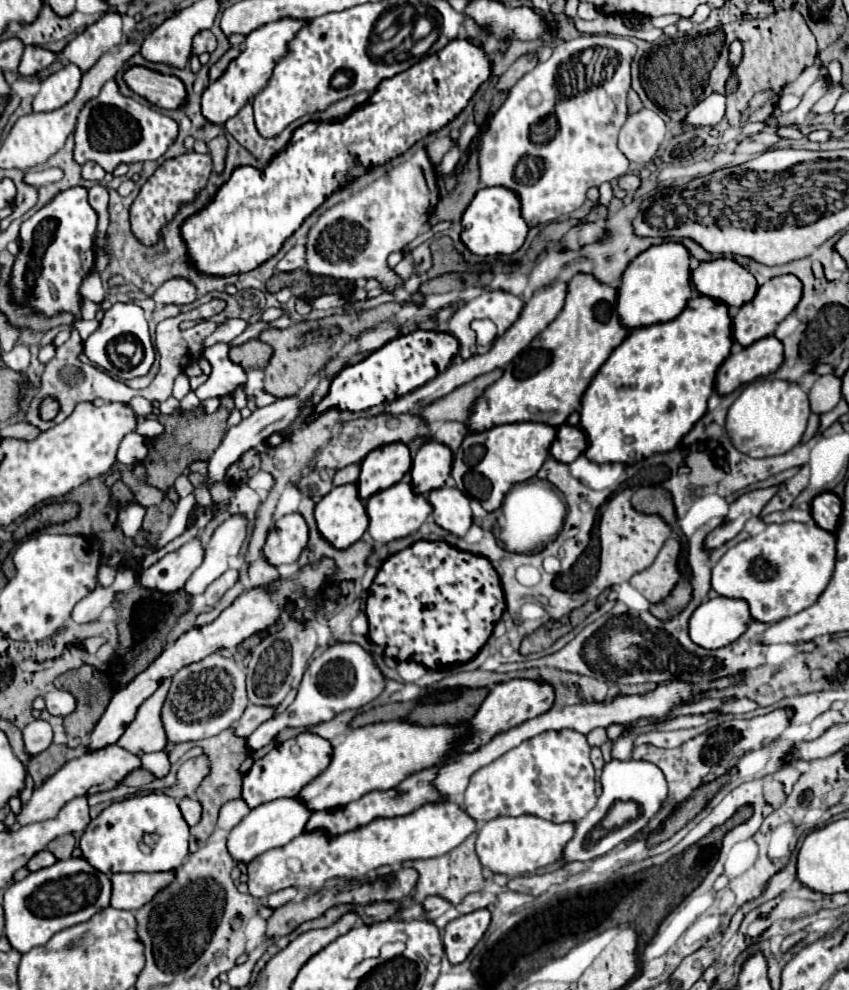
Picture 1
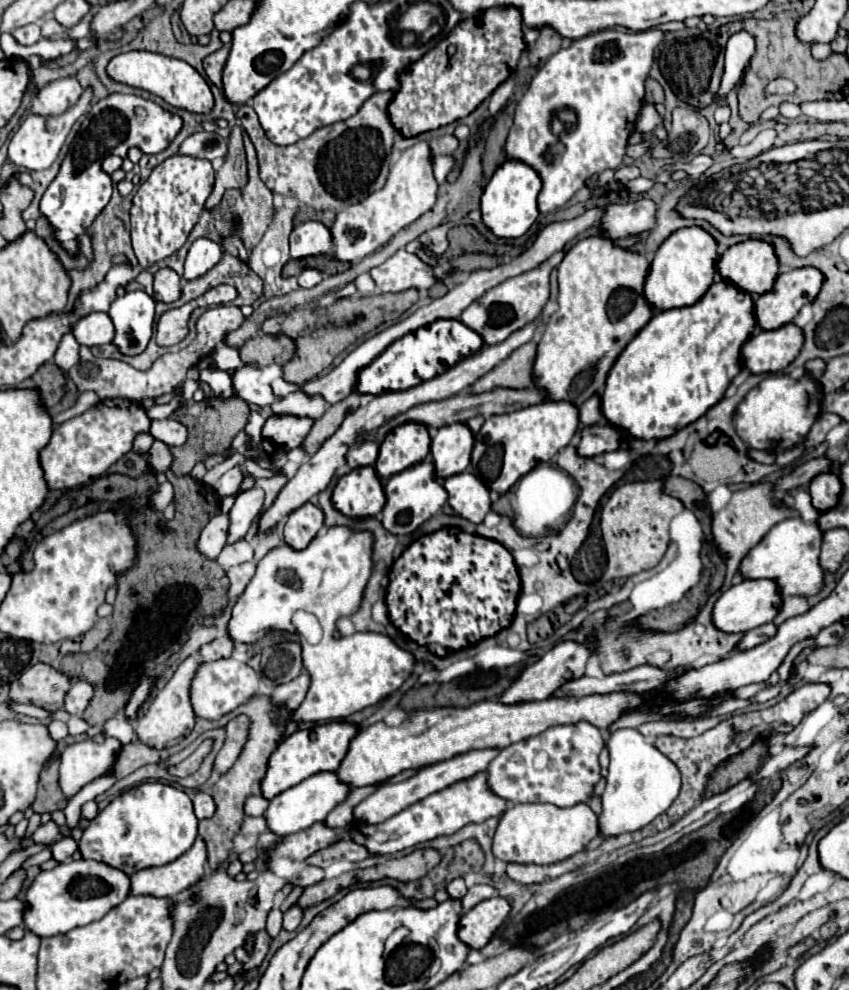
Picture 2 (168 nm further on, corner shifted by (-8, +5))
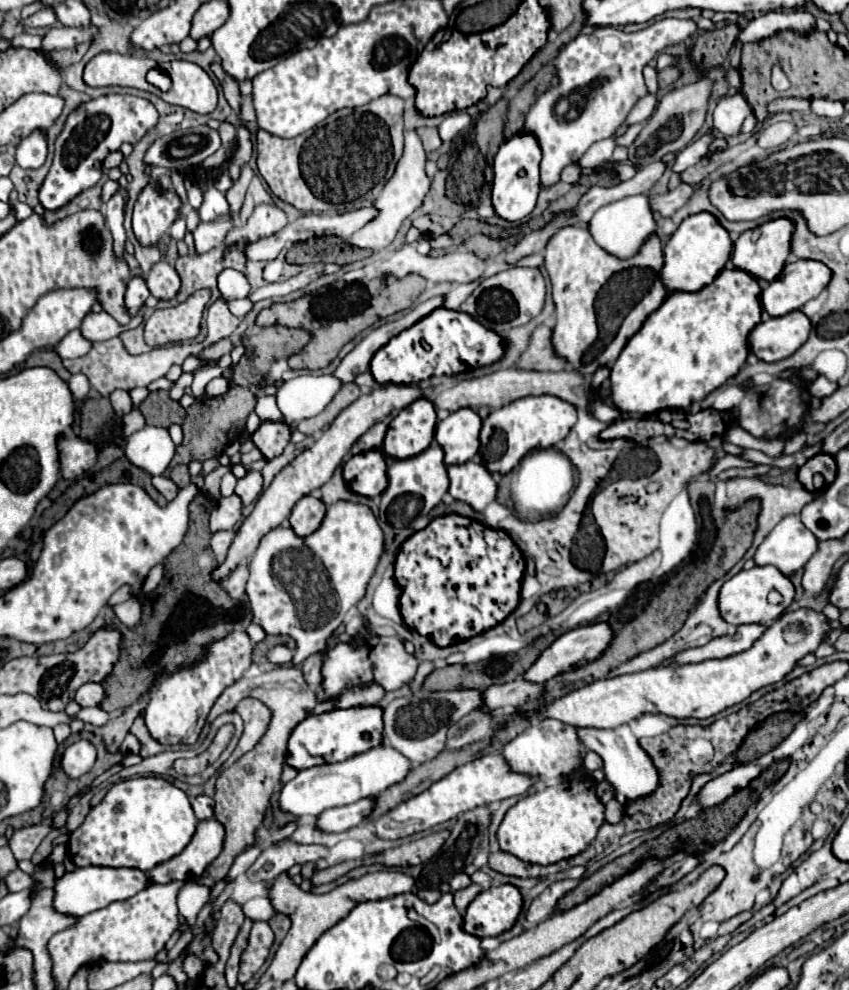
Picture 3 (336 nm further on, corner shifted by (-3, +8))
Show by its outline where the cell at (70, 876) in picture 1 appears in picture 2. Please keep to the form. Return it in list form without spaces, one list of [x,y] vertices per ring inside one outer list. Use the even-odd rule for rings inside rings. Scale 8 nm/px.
[[[70,860],[54,870],[40,872],[24,892],[24,900],[30,904],[30,910],[26,910],[24,916],[24,926],[42,938],[64,934],[72,928],[100,920],[108,910],[124,902],[128,894],[130,878],[122,874],[122,870],[114,870],[112,866],[94,860]]]

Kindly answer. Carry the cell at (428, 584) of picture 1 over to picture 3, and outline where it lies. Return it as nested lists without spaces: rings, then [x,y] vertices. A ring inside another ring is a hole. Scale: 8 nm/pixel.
[[[461,515],[437,517],[425,529],[411,535],[397,553],[395,581],[401,589],[399,597],[401,617],[409,629],[431,639],[437,647],[461,643],[505,621],[505,617],[519,603],[523,573],[525,573],[523,555],[505,531],[483,527],[481,523]]]

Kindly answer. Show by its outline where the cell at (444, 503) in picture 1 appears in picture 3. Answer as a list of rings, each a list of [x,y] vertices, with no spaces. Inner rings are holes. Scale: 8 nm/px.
[[[463,463],[453,465],[449,471],[449,495],[457,501],[467,503],[475,511],[483,511],[489,501],[495,499],[497,485],[485,465],[479,463]]]

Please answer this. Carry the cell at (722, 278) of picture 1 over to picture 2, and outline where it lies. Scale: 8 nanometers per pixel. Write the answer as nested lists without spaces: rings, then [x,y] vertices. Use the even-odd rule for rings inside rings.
[[[746,240],[728,248],[718,260],[722,278],[734,282],[750,294],[768,292],[778,276],[778,258],[772,244],[764,240]]]

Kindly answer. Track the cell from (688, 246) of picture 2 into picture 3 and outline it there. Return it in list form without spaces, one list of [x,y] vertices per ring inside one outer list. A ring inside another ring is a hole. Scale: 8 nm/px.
[[[709,213],[689,215],[663,247],[665,263],[661,269],[661,281],[665,289],[671,293],[699,291],[717,277],[717,273],[729,261],[729,255],[731,255],[731,239],[729,239],[729,233],[717,223],[717,219]]]

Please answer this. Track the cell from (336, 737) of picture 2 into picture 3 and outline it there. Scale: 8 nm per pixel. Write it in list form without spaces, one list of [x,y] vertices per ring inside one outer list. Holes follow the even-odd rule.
[[[355,707],[355,709],[335,709],[303,719],[289,737],[285,765],[303,771],[315,765],[339,763],[377,747],[377,743],[381,743],[381,733],[383,733],[381,715],[383,711],[379,707]]]

